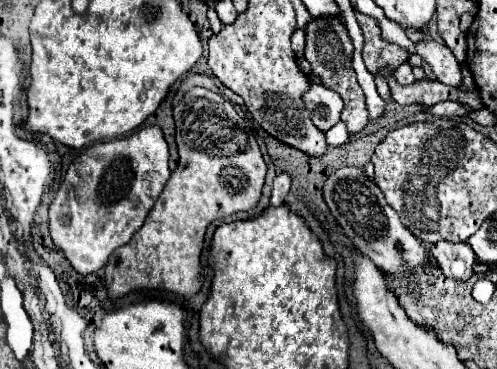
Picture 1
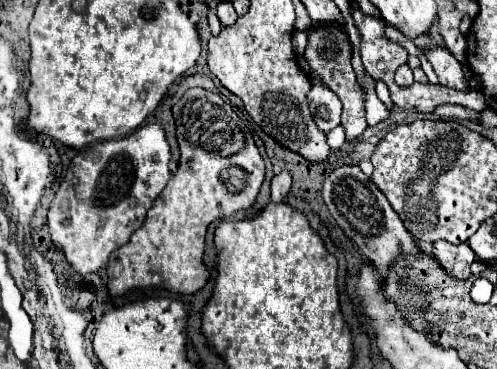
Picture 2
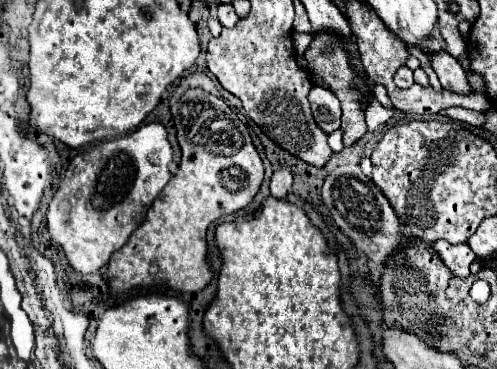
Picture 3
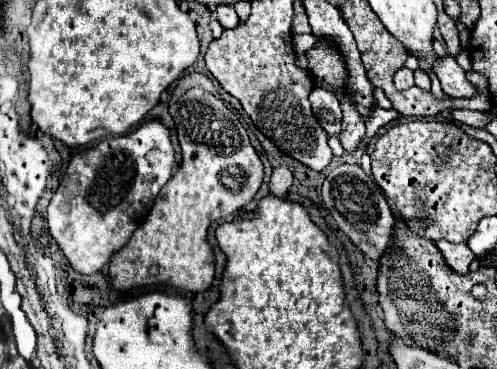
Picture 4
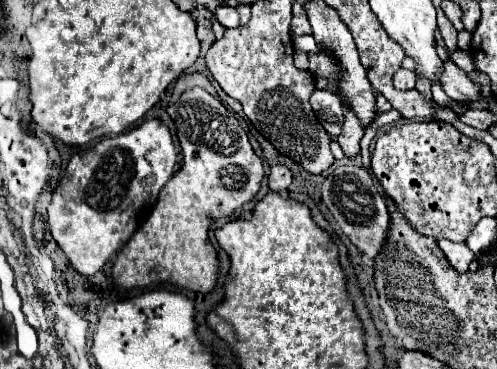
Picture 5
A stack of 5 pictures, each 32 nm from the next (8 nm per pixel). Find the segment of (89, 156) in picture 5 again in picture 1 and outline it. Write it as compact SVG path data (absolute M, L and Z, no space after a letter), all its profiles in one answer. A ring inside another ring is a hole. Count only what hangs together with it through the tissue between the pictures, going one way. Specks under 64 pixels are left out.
M144 126L130 136L96 142L74 158L50 204L48 224L54 244L78 274L104 268L108 256L144 224L170 178L168 158L168 144L160 126Z

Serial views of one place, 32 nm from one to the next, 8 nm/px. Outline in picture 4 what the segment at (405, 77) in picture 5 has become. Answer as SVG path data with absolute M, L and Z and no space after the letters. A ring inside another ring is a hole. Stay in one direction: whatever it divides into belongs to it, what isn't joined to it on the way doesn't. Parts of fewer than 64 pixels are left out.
M400 68L396 74L394 74L394 86L398 90L408 90L414 86L414 72L408 70L408 68Z

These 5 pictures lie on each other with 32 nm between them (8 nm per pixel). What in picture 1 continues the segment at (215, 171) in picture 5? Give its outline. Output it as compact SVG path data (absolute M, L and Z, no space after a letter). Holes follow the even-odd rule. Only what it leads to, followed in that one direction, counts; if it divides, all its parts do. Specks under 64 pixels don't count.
M192 88L174 106L176 142L178 142L178 168L172 172L162 196L156 200L144 226L132 236L132 240L120 246L106 264L106 288L110 298L120 298L140 288L164 288L180 296L194 296L202 288L204 272L200 266L200 254L204 248L204 234L212 220L224 220L240 210L250 210L258 204L266 164L246 120L234 110L234 106L220 94L206 88Z

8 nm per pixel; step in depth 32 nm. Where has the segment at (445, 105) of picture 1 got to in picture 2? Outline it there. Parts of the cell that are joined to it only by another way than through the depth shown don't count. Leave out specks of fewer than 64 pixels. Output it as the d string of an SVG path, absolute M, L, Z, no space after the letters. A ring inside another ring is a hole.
M448 104L448 106L440 106L436 112L436 116L440 118L460 118L460 120L470 120L470 122L480 122L480 114L474 112L474 110L466 110L462 106L454 106L454 104Z

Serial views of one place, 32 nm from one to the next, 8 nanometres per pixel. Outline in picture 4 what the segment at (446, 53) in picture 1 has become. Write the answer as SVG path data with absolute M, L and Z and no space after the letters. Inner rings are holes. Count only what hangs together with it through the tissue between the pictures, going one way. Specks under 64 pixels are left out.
M452 56L438 58L436 76L442 82L442 90L452 98L474 98L478 94L476 88L468 82L466 72L456 64Z

